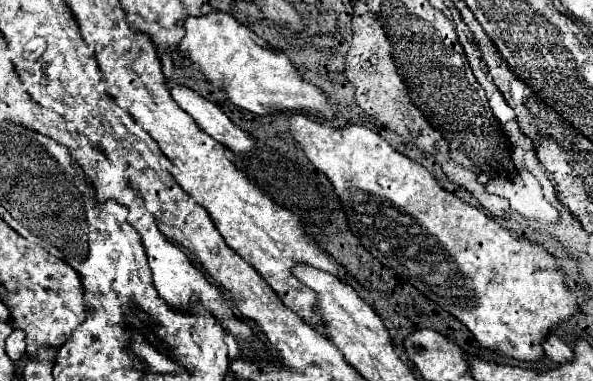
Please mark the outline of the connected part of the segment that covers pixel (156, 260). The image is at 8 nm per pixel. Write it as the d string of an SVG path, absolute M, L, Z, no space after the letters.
M149 214L149 228L147 228L147 224L139 224L137 230L139 230L139 234L141 234L143 246L145 246L147 256L149 256L149 266L151 266L151 270L153 270L153 284L155 284L159 296L161 296L169 306L173 306L173 308L177 308L177 310L189 310L189 298L191 298L191 294L195 292L195 294L199 294L201 304L203 304L207 310L211 310L211 312L219 318L219 322L221 322L223 326L227 326L227 332L229 332L229 334L233 334L233 336L235 336L237 340L241 340L241 342L243 342L243 340L249 340L249 338L255 338L253 332L251 332L251 328L249 328L245 322L237 320L237 318L231 314L231 308L229 308L227 300L221 296L219 288L215 288L213 284L209 284L209 282L205 280L205 276L189 262L189 258L185 256L185 252L183 252L181 248L177 248L173 242L169 242L169 240L157 230L153 214Z

